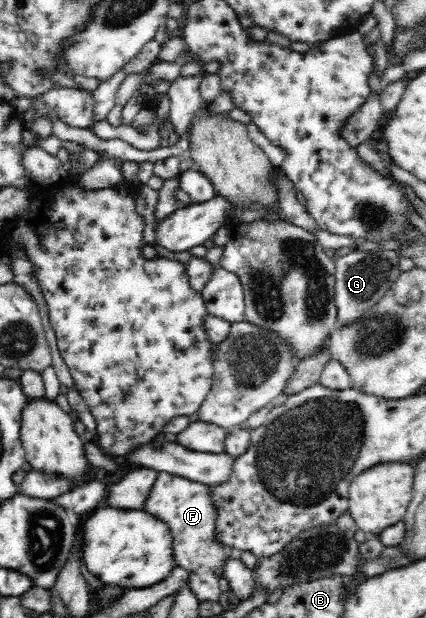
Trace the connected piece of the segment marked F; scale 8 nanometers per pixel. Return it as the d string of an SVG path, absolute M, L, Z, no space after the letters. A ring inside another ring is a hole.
M157 472L150 493L144 502L144 512L166 524L170 530L170 546L175 565L191 571L188 588L198 601L219 601L222 596L218 580L222 577L222 561L229 558L230 550L214 540L214 504L208 486L180 477Z

